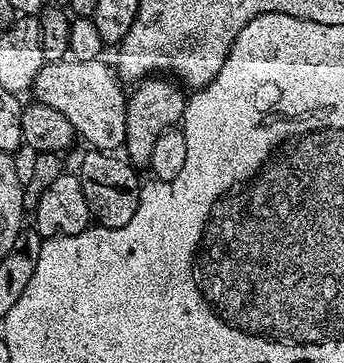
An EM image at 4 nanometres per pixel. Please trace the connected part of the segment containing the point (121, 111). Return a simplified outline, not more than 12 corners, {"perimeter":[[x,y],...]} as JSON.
{"perimeter":[[98,58],[46,63],[36,102],[90,148],[124,148],[127,91]]}

